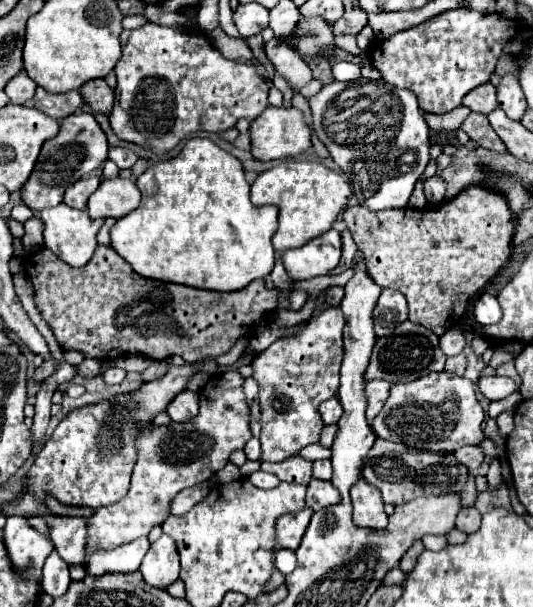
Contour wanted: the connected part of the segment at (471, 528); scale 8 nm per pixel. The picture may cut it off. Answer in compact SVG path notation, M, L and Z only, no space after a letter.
M464 508L460 510L458 518L456 518L456 528L466 532L466 534L472 534L480 528L480 512L476 508Z

